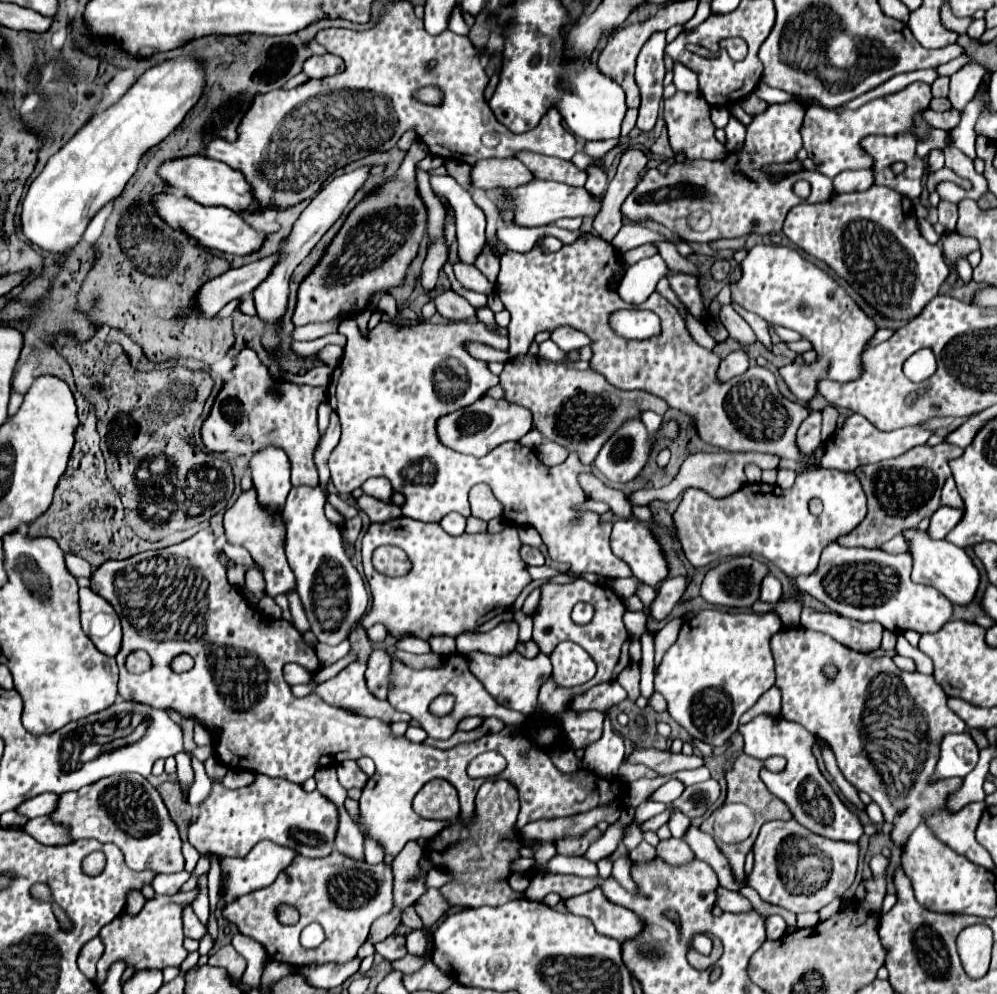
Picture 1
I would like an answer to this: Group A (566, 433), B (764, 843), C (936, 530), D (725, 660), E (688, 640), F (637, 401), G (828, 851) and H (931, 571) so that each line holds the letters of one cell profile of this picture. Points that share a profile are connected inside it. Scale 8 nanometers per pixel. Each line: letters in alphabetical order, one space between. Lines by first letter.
A F
B G
C
D E
H

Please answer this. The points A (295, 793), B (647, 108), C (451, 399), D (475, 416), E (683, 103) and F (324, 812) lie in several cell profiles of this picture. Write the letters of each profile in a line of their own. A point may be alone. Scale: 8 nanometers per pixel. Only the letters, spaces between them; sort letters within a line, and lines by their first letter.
A F
B
C
D
E

